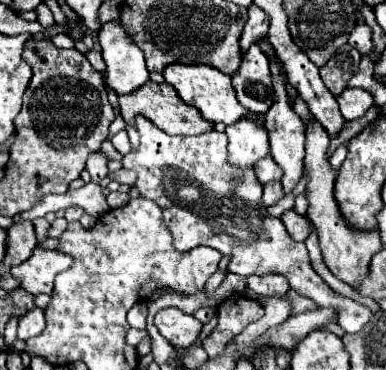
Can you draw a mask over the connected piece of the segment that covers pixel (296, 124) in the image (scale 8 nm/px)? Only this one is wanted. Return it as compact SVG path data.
M267 38L259 40L259 46L261 50L269 56L271 60L271 72L273 72L273 88L275 88L275 102L273 106L267 110L265 114L265 128L267 128L267 134L269 134L269 146L271 146L271 156L273 160L283 168L283 178L281 178L281 184L283 184L283 190L285 194L291 194L293 188L297 186L297 182L301 180L303 176L303 158L305 158L305 128L303 128L303 122L301 118L291 110L289 106L289 98L287 98L287 92L285 92L285 82L283 78L279 76L279 66L273 62L273 48L271 44L267 42Z

